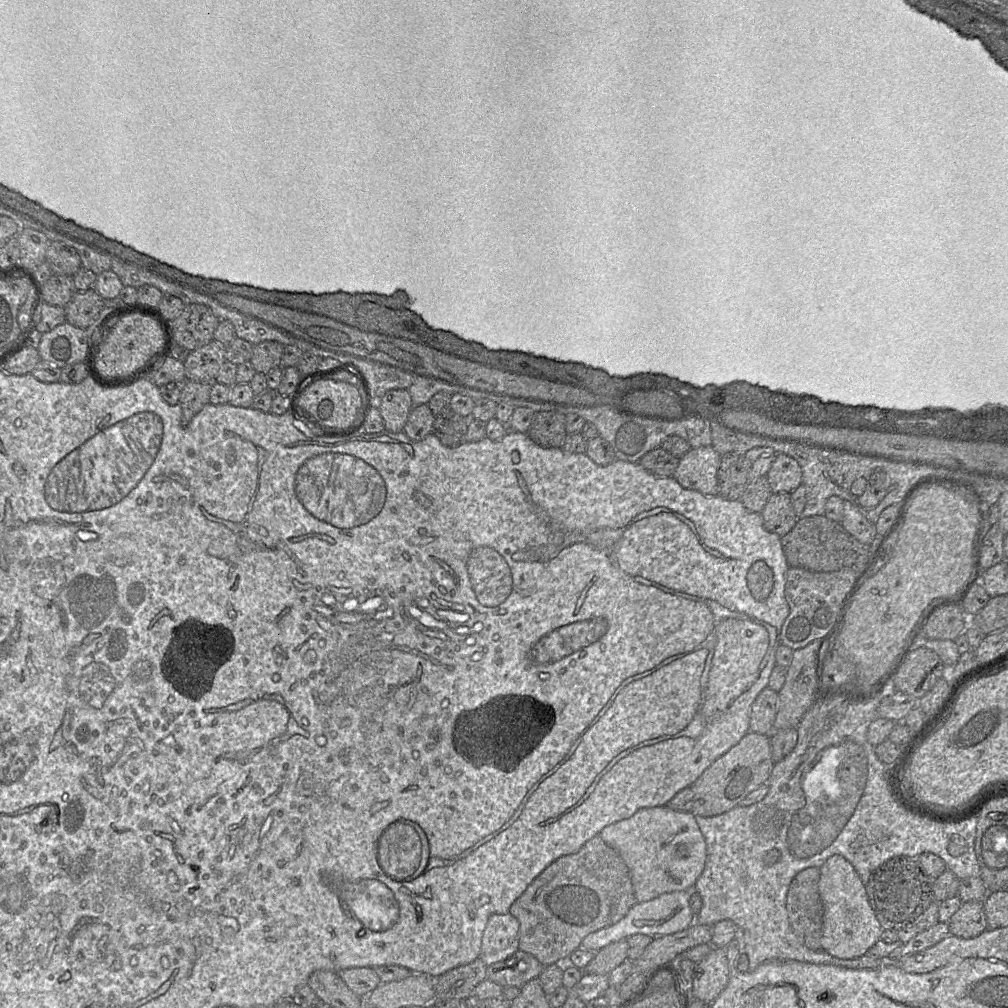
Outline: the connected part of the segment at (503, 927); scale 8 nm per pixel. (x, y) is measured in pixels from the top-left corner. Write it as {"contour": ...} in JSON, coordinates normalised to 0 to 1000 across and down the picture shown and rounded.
{"contour":[[[506,906],[486,909],[478,930],[475,950],[484,958],[515,942],[515,914]]]}

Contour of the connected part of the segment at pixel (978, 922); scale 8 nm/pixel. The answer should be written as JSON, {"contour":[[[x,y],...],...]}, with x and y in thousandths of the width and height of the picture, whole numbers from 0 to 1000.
{"contour":[[[975,895],[954,896],[940,914],[941,927],[955,932],[971,929],[979,923],[979,913]]]}

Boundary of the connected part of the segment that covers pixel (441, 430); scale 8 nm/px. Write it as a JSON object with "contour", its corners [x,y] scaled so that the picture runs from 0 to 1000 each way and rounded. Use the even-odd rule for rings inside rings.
{"contour":[[[447,407],[433,411],[431,414],[431,432],[438,441],[453,443],[462,439],[463,415]]]}

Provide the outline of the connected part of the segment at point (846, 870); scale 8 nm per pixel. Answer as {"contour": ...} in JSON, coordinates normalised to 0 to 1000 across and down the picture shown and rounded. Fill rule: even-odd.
{"contour":[[[834,848],[822,850],[813,860],[812,883],[817,900],[815,942],[832,951],[860,947],[877,923],[863,898],[859,880],[845,857]]]}

